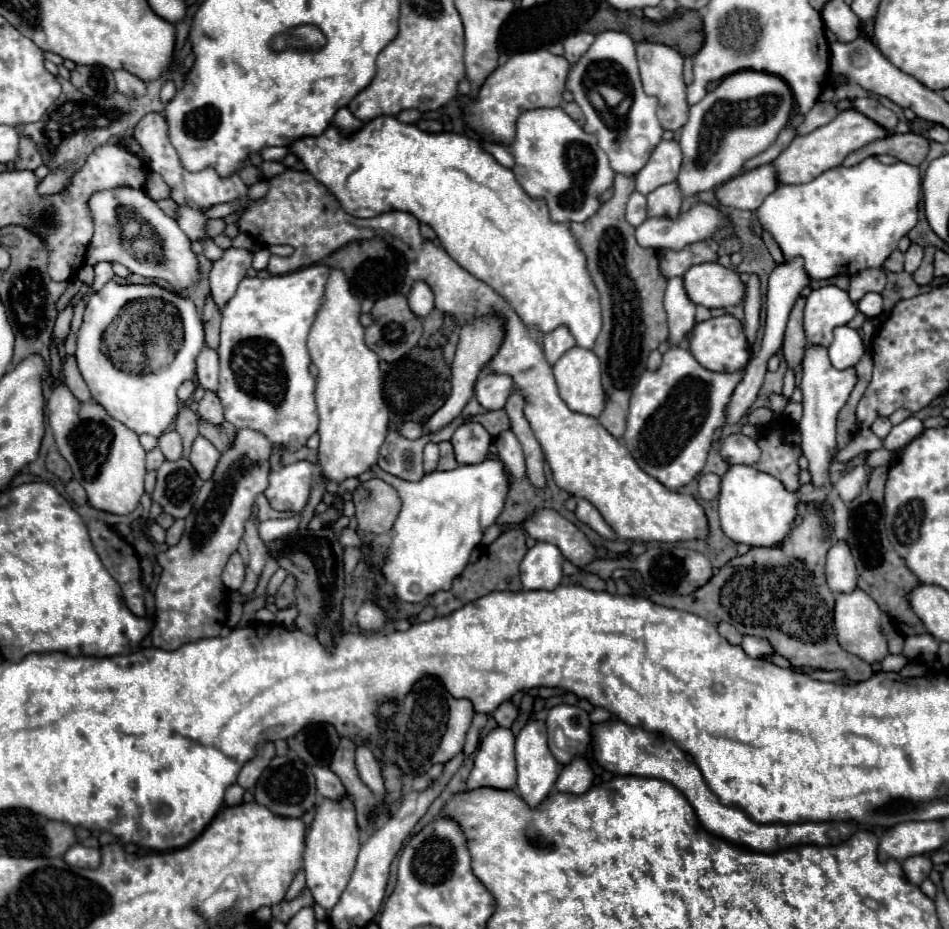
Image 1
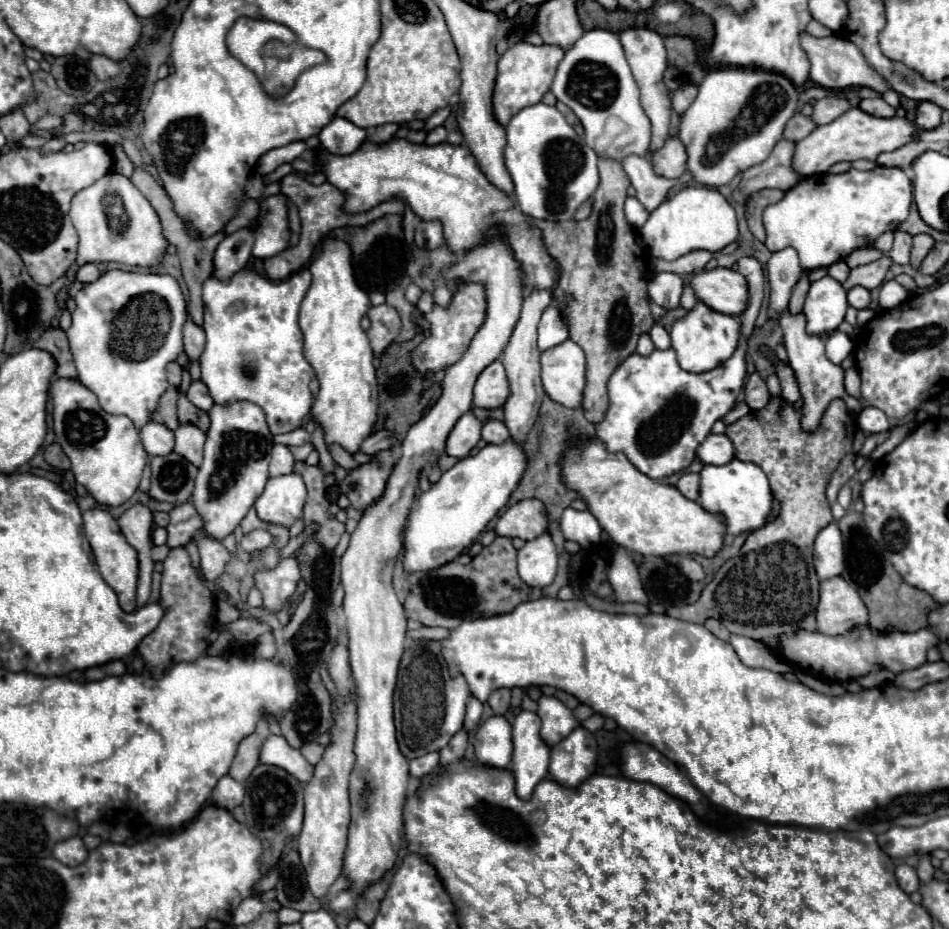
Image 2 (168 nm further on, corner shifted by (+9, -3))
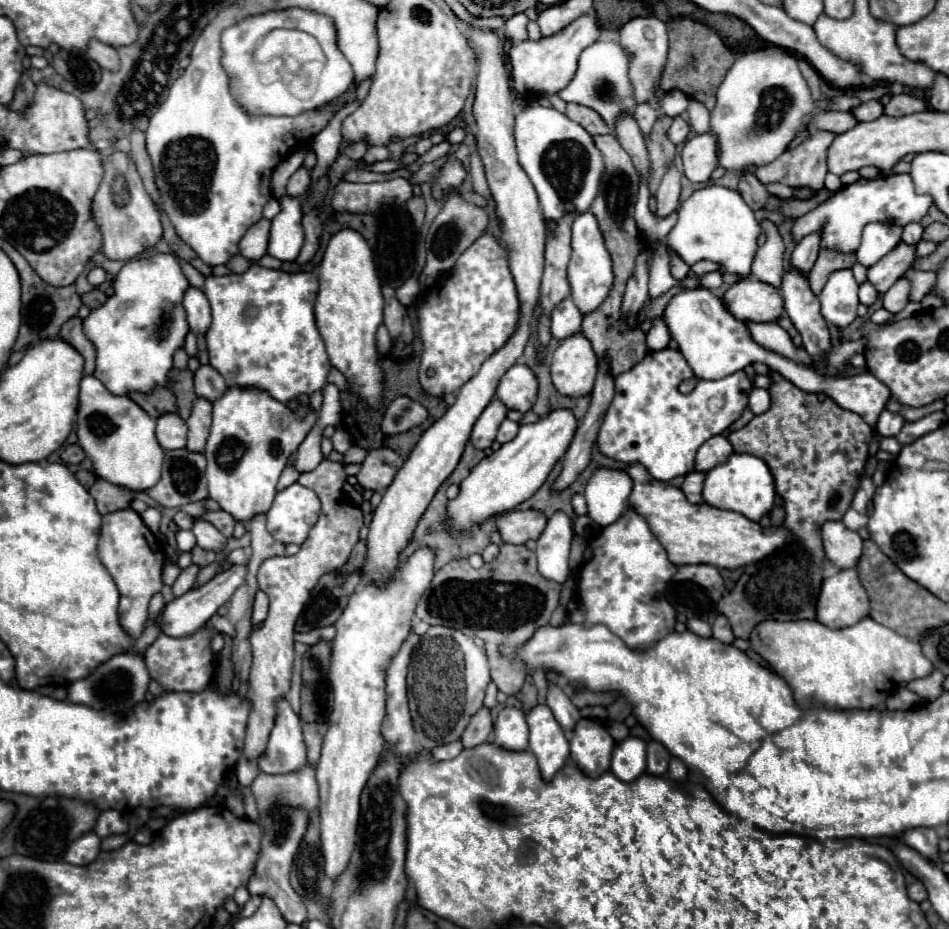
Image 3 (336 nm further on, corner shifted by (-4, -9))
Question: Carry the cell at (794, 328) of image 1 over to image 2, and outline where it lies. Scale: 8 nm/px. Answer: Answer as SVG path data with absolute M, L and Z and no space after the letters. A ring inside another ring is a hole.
M804 271L802 279L796 283L794 291L792 291L792 299L790 299L790 313L798 315L802 311L802 305L804 305L804 297L808 293L808 287L810 287L810 281L808 281L808 271Z

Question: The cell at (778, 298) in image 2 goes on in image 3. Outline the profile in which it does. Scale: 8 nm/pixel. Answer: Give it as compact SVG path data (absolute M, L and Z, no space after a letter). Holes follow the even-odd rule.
M821 231L817 233L811 233L807 237L803 237L797 245L795 245L795 251L791 255L791 267L803 271L805 275L811 271L815 259L817 259L817 253L819 253L819 247L821 245Z

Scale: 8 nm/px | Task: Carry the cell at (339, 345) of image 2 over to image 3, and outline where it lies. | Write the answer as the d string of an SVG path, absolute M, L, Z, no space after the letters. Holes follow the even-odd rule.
M341 229L327 243L319 265L315 319L319 333L327 343L331 365L349 379L355 393L359 393L369 405L377 407L383 391L383 371L377 365L379 355L375 347L375 331L383 323L383 295L373 251L355 229Z

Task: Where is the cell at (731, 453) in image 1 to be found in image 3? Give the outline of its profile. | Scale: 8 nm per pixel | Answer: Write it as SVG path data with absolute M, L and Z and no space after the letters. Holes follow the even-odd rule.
M715 435L699 447L695 457L695 471L709 471L715 465L725 463L731 453L733 453L731 443L723 435Z

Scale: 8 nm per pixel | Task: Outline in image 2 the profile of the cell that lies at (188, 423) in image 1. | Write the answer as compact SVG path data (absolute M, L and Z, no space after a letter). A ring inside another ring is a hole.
M168 389L160 399L160 405L158 405L154 421L166 425L170 431L176 431L178 425L180 425L180 421L176 417L176 405L178 405L178 391L176 389Z

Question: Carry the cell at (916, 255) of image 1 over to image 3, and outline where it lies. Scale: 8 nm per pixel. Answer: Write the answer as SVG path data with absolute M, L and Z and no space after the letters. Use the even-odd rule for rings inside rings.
M907 223L907 227L903 227L903 241L909 245L917 245L921 241L921 233L921 223Z

